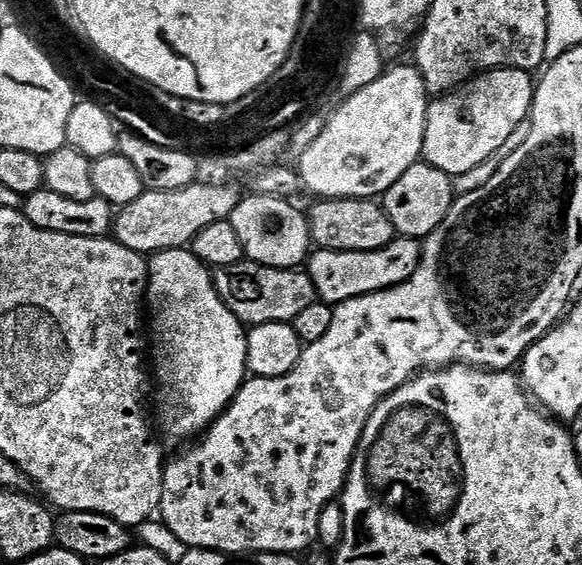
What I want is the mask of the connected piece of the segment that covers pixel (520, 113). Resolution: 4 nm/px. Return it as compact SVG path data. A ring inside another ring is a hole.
M504 69L501 76L495 71L481 73L462 86L461 91L432 100L423 144L426 164L458 175L492 160L495 152L518 131L519 124L530 118L536 87L531 77L526 69ZM499 77L503 77L503 81Z

